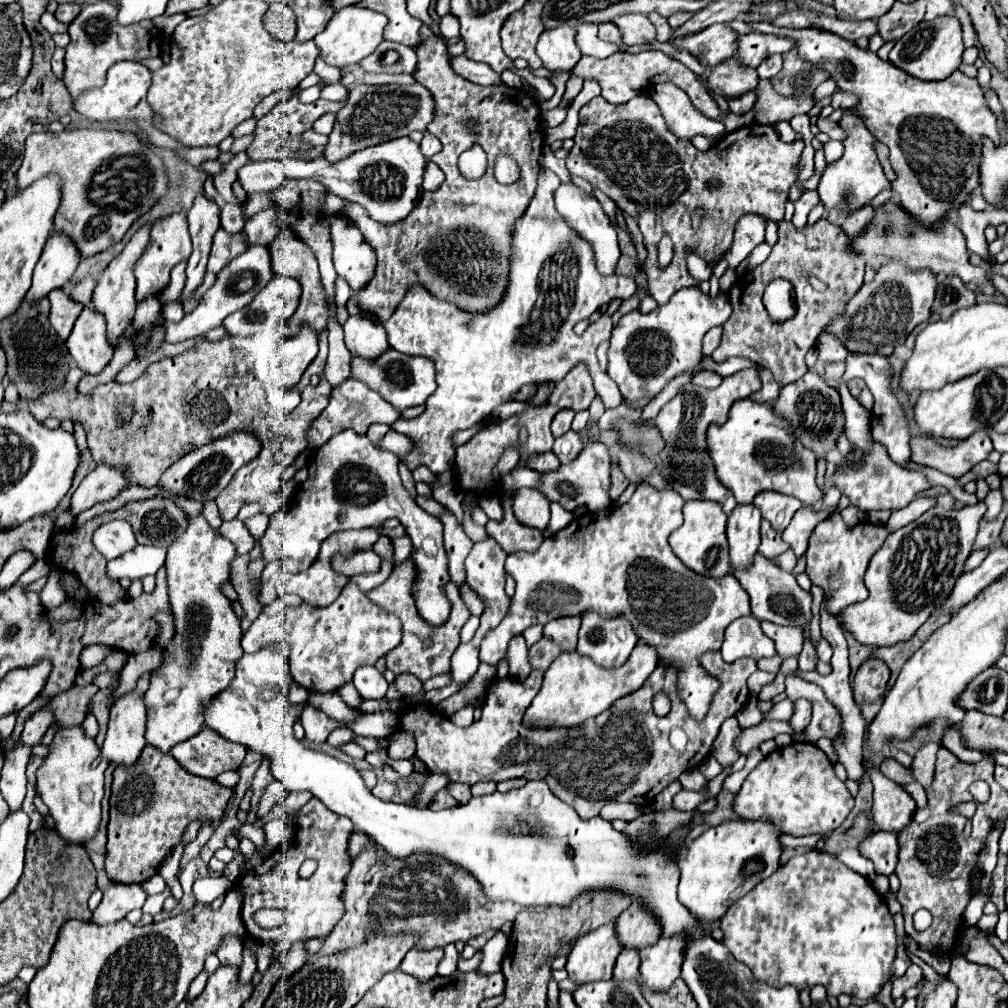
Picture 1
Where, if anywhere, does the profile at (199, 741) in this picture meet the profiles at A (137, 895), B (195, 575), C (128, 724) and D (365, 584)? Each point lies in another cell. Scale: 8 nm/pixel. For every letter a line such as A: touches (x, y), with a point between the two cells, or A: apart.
A: apart
B: touches (184, 739)
C: apart
D: apart

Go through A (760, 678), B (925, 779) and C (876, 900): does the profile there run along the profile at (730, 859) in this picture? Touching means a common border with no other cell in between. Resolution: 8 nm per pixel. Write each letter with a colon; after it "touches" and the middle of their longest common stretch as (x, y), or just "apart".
A: apart
B: apart
C: touches (749, 891)

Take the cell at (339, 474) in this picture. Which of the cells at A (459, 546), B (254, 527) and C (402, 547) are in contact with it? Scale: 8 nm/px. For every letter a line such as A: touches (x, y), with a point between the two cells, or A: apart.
A: touches (444, 548)
B: touches (266, 528)
C: touches (412, 544)

